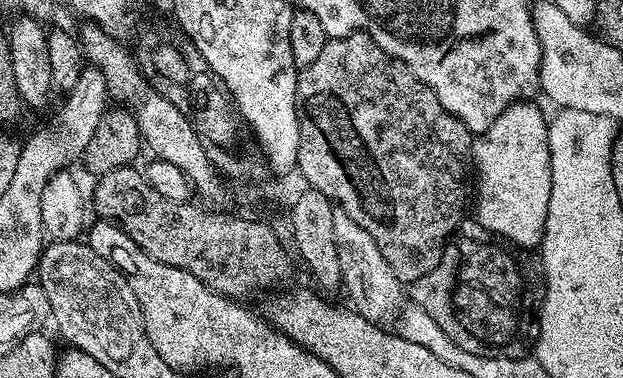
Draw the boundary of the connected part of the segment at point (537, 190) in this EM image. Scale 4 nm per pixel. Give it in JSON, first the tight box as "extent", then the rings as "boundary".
{"extent":[471,100,551,247],"boundary":[[[518,100],[513,105],[507,107],[504,112],[491,124],[491,128],[484,130],[482,134],[476,135],[473,139],[471,151],[471,162],[477,166],[477,222],[485,230],[490,230],[493,234],[502,234],[505,238],[510,238],[517,246],[540,247],[541,239],[545,236],[545,221],[547,220],[547,208],[551,204],[551,152],[549,151],[549,124],[546,115],[541,115],[541,110],[529,100]]]}

